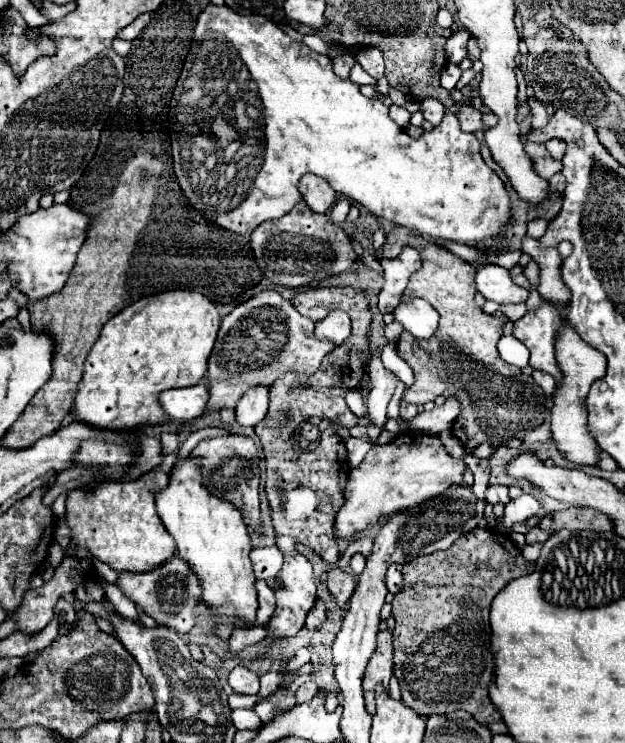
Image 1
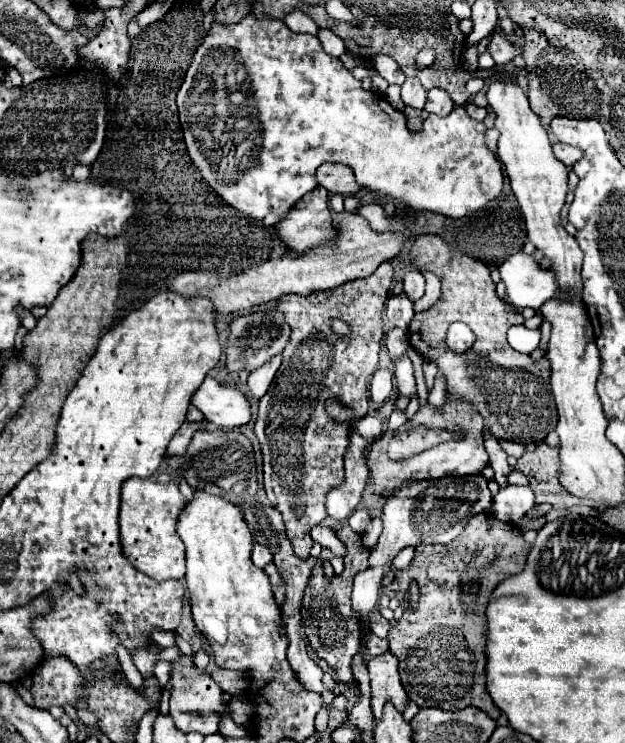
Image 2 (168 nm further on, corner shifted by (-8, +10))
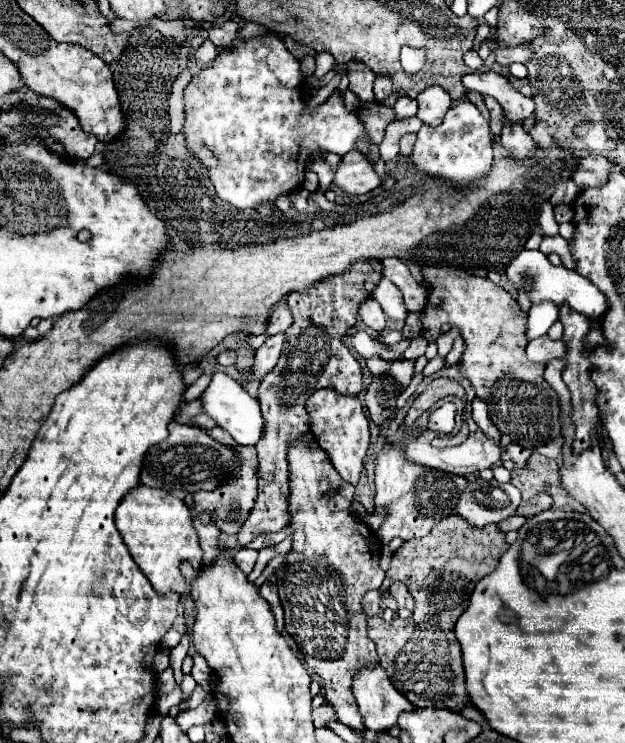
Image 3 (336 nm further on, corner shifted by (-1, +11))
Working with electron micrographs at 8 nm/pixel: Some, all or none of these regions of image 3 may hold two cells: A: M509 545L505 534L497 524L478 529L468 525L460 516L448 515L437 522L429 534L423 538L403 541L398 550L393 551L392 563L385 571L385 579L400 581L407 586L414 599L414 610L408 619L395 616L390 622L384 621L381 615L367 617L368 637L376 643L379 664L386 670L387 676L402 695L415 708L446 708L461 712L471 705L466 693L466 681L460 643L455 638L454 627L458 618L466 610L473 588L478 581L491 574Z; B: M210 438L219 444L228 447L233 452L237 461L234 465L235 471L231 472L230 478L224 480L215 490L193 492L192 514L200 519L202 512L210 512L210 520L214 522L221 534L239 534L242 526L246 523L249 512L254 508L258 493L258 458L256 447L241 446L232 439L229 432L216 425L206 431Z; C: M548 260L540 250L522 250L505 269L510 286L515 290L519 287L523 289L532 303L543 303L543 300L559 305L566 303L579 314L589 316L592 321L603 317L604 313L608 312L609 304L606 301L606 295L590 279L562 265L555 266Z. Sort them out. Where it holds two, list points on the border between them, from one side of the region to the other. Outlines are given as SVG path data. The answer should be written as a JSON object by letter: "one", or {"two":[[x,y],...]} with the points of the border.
{"A":"one","B":"one","C":"one"}

